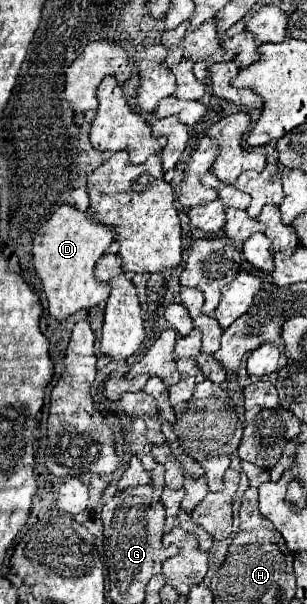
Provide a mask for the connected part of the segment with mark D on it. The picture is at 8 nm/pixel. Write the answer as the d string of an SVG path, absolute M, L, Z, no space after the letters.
M62 205L38 229L32 247L34 269L42 279L48 297L48 311L52 317L62 321L80 309L100 305L108 299L110 285L94 277L94 265L112 241L112 227L96 221L90 211L78 211L74 205Z

